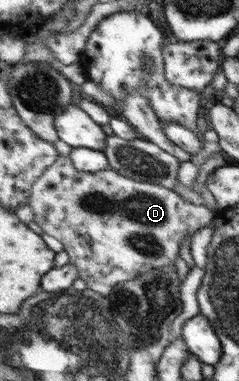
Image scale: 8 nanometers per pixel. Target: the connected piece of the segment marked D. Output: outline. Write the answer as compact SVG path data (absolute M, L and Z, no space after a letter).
M61 156L44 174L36 181L36 185L32 187L32 197L28 205L32 208L34 213L34 221L40 228L48 235L56 238L63 245L63 249L70 255L70 263L77 266L79 275L85 281L86 287L93 291L99 292L106 298L112 295L114 287L119 283L135 279L144 273L156 271L157 268L163 268L165 265L175 265L179 259L179 251L181 251L181 243L192 237L202 227L209 225L214 221L216 213L206 206L194 205L189 201L185 201L179 193L175 193L172 189L167 189L162 185L156 183L147 183L142 181L135 181L135 179L123 175L121 172L113 169L99 171L97 173L79 171L70 156Z

